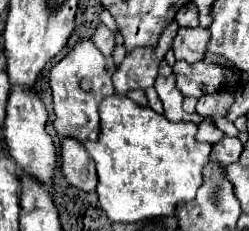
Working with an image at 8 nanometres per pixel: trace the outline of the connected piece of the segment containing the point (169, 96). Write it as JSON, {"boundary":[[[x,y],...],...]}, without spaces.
{"boundary":[[[158,76],[154,82],[154,88],[164,104],[164,116],[168,116],[168,120],[172,122],[194,122],[194,124],[202,124],[204,116],[198,114],[188,114],[182,110],[182,100],[184,96],[180,94],[180,90],[176,90],[176,78],[174,76]]]}

